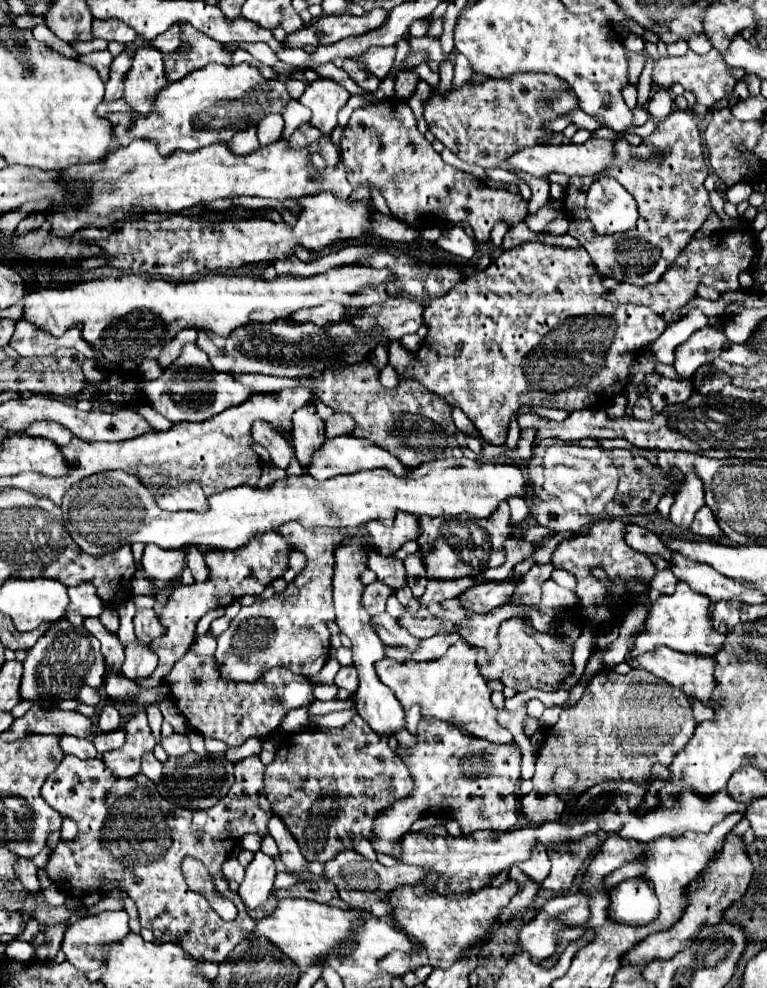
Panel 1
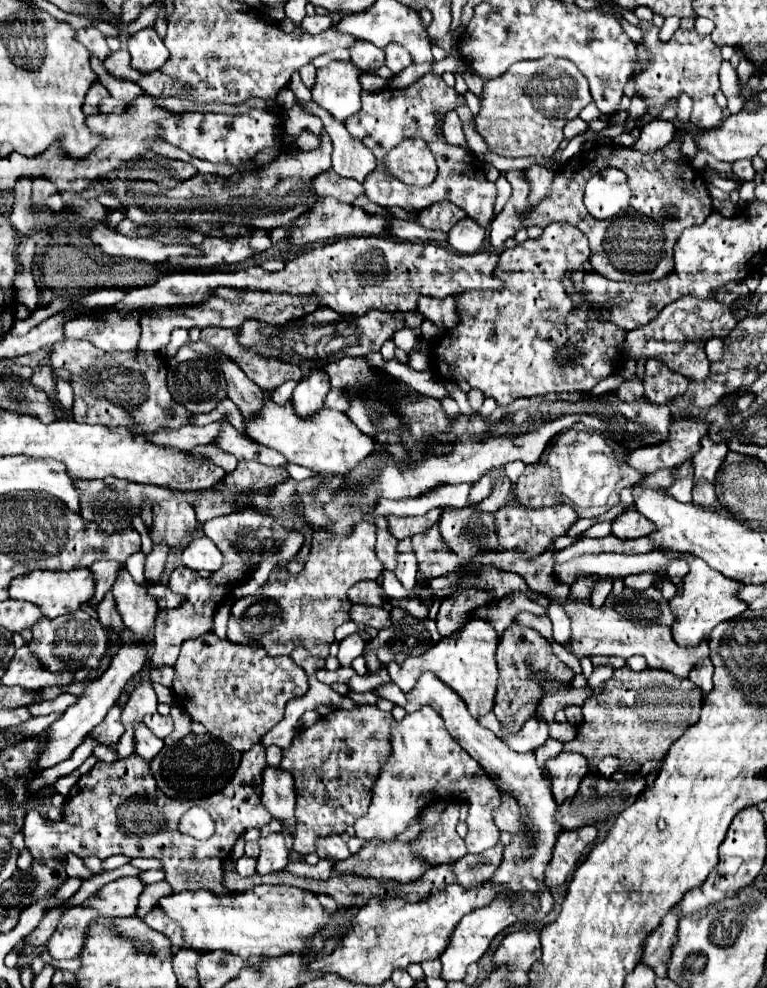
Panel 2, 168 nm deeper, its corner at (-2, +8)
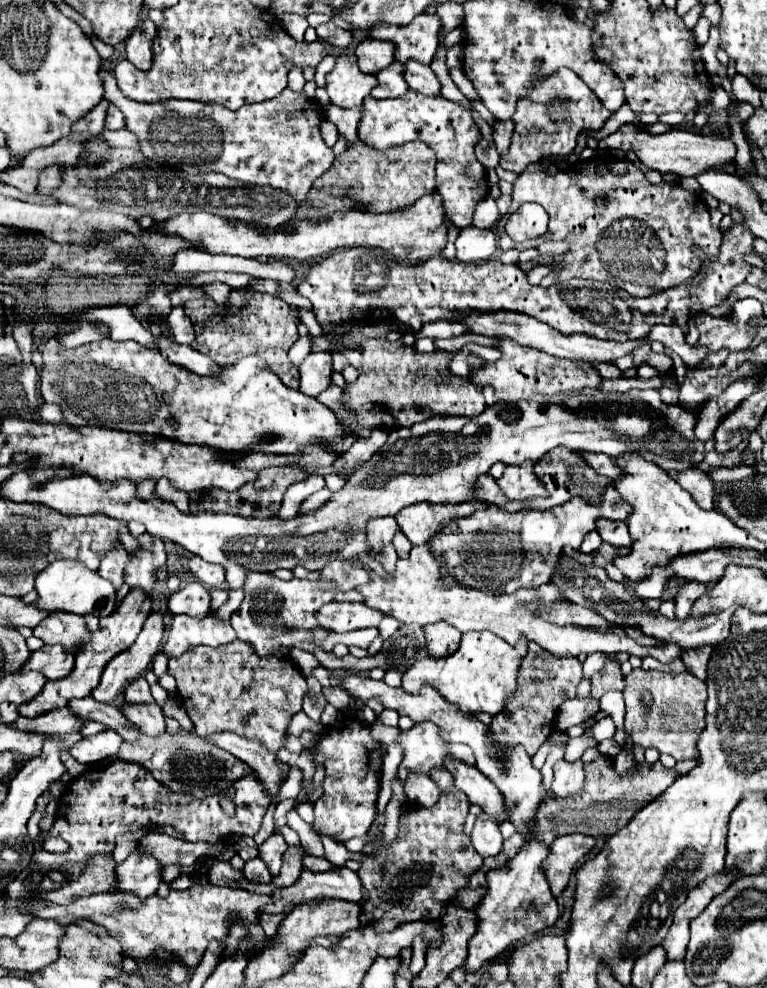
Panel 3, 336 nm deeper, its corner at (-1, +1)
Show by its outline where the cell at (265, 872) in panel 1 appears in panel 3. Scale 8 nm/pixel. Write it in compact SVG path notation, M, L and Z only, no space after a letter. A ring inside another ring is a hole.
M272 833L262 845L260 845L260 857L268 863L272 875L280 873L282 867L282 857L288 849L288 843L284 841L284 837L280 833Z

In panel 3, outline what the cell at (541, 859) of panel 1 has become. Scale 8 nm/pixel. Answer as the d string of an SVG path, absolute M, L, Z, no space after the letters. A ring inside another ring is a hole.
M444 759L444 767L454 775L454 785L468 795L470 803L480 805L490 815L503 818L504 799L478 767L460 763L460 759Z

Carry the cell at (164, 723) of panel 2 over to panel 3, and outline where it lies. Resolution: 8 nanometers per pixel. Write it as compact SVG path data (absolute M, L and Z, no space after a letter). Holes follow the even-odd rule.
M126 699L120 701L120 711L136 725L142 727L144 735L158 737L166 731L164 725L164 713L158 703L152 705L138 705L138 703L128 703Z

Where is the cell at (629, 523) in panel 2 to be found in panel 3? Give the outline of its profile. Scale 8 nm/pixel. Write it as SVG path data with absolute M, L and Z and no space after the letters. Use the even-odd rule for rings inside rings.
M600 519L600 523L596 523L596 531L600 533L602 541L616 545L616 547L630 547L632 545L632 537L628 533L626 523L612 523L608 519Z

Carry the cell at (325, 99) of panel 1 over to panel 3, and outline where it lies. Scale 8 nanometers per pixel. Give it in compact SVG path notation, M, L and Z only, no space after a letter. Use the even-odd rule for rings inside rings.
M344 53L336 59L334 69L326 75L326 91L338 107L360 107L364 97L376 87L376 75L360 71L354 53Z

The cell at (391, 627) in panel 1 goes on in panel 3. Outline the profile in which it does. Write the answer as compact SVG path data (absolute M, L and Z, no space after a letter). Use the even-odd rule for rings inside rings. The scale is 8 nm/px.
M326 603L316 611L316 619L322 627L344 633L364 627L378 627L382 621L380 611L372 611L364 603Z

